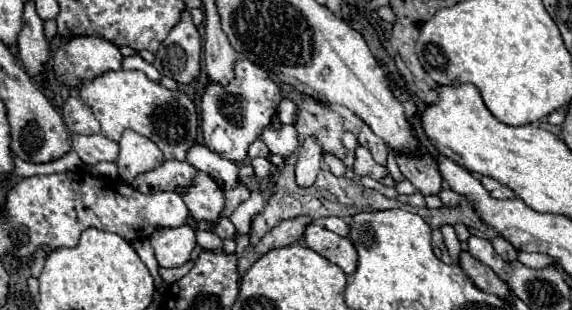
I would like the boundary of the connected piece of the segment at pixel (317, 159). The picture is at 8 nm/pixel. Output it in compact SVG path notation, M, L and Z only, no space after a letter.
M308 137L304 139L296 163L296 181L300 187L310 187L316 181L316 175L322 165L322 147L316 143L316 139Z

